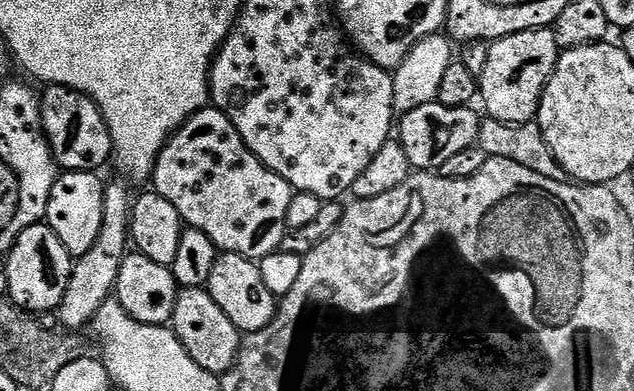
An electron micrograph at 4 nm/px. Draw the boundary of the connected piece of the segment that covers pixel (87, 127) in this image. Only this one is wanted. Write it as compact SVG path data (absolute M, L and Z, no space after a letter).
M49 85L44 88L41 95L41 124L45 135L49 138L49 144L53 150L53 158L57 160L58 168L62 172L67 171L95 171L100 172L105 162L110 162L113 155L113 142L109 126L105 120L105 114L97 107L97 102L82 91L73 91L69 87Z

